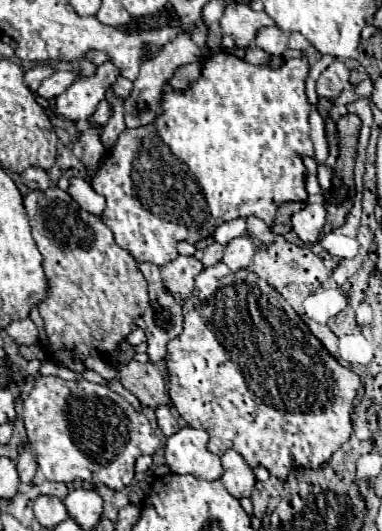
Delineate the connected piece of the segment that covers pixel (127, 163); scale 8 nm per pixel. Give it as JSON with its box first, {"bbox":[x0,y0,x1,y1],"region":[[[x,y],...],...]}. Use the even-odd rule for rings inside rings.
{"bbox":[91,51,329,267],"region":[[[219,51],[203,63],[199,79],[189,83],[185,91],[173,89],[165,93],[161,99],[163,113],[155,123],[125,129],[91,181],[93,189],[107,199],[101,219],[113,231],[115,243],[127,249],[137,263],[149,261],[163,267],[177,259],[179,241],[197,243],[213,235],[217,225],[235,217],[257,215],[271,227],[281,203],[307,201],[305,167],[301,161],[303,155],[313,155],[307,117],[313,109],[325,117],[329,107],[327,99],[319,99],[317,107],[307,103],[307,75],[307,59],[289,59],[273,69],[269,65],[251,65],[231,53]],[[155,147],[169,147],[169,153],[155,157]]]}

